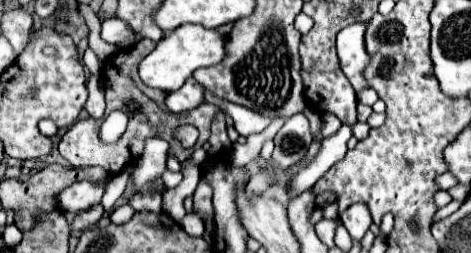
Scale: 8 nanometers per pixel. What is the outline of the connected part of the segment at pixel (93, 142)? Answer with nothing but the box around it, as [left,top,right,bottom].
[58,38,220,174]

